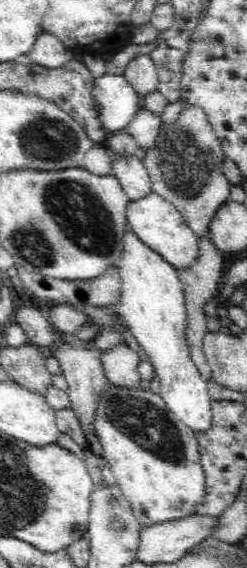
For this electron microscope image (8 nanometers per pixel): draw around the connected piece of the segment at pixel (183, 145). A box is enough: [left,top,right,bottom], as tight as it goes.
[142,103,230,241]

